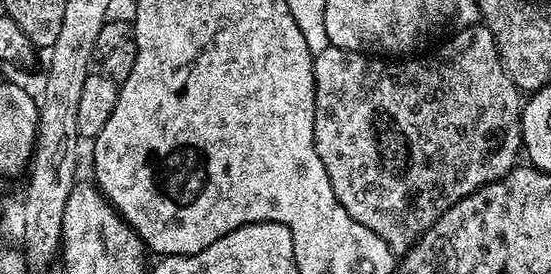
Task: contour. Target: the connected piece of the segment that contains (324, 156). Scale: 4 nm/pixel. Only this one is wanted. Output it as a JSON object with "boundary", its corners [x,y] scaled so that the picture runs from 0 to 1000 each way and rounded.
{"boundary":[[[877,88],[849,95],[844,109],[829,109],[811,146],[800,150],[786,197],[777,197],[771,212],[764,204],[748,204],[739,219],[699,219],[690,204],[670,204],[655,197],[650,182],[623,182],[612,168],[595,164],[584,190],[577,190],[566,215],[566,245],[570,248],[570,307],[574,310],[574,347],[570,350],[570,526],[577,540],[577,569],[584,584],[584,613],[592,613],[592,642],[599,642],[599,686],[606,686],[606,715],[613,715],[613,730],[621,745],[621,759],[628,759],[628,774],[635,774],[635,788],[642,788],[642,803],[650,803],[650,818],[657,818],[664,832],[672,832],[672,847],[679,847],[686,861],[693,861],[693,876],[701,876],[701,891],[713,920],[731,920],[746,905],[755,880],[771,854],[793,803],[799,799],[819,752],[831,745],[831,730],[838,730],[846,715],[853,715],[868,686],[875,686],[882,672],[889,672],[897,657],[904,657],[911,642],[918,642],[929,624],[931,606],[938,602],[940,580],[947,562],[947,493],[944,482],[944,423],[947,412],[947,332],[931,307],[926,277],[917,263],[915,237],[907,215],[907,193],[900,172],[900,131],[889,117],[889,102]]]}

